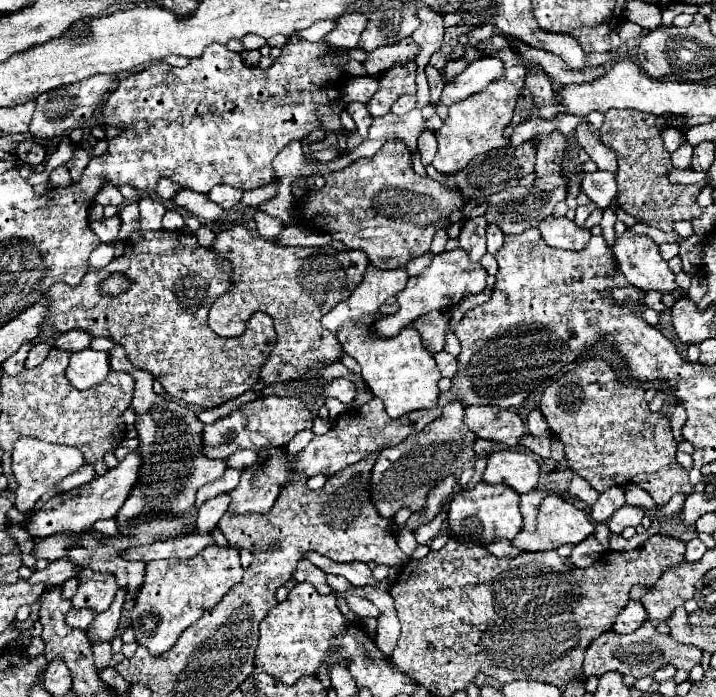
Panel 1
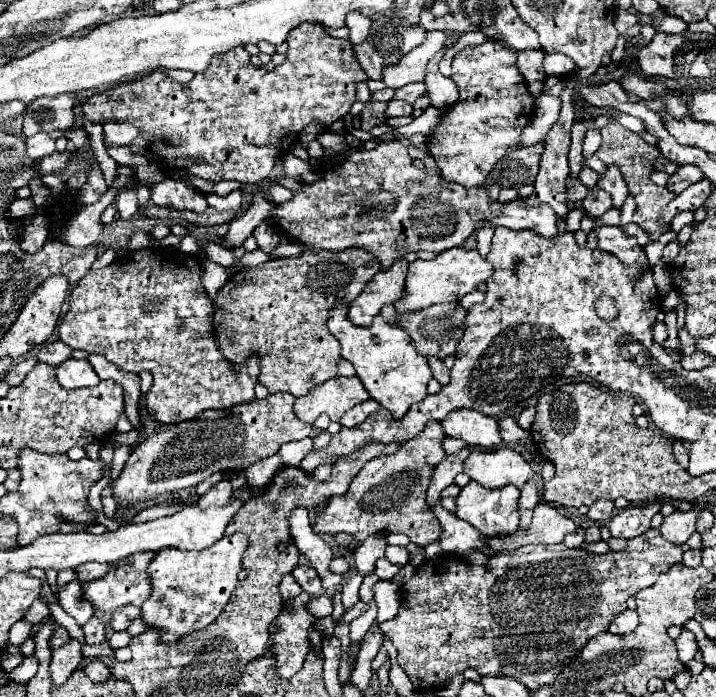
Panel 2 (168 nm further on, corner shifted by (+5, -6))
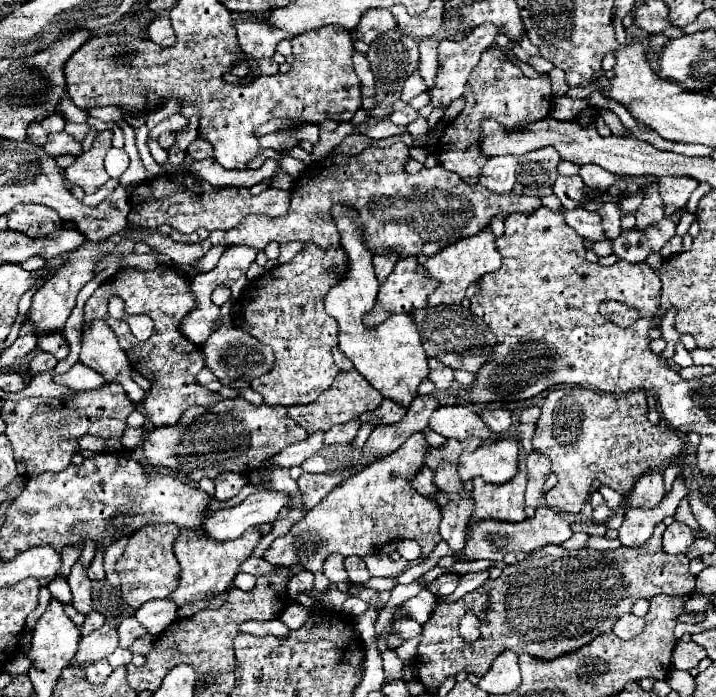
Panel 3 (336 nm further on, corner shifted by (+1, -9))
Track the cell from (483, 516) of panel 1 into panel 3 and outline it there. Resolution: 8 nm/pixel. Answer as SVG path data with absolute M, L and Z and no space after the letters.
M520 470L516 478L506 484L486 484L484 480L472 480L472 500L474 512L472 520L502 520L502 522L522 522L524 514L524 490L526 490L526 472Z

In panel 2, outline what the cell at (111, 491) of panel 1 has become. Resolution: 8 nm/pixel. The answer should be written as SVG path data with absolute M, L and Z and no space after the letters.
M276 393L230 409L206 409L194 419L180 421L166 431L150 435L136 445L114 483L116 501L120 505L132 505L154 495L196 487L212 473L244 471L254 461L278 453L284 443L308 437L312 425L296 419L292 413L294 401L288 393Z

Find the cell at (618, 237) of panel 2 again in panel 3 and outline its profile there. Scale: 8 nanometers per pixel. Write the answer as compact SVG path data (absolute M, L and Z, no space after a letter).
M580 208L580 210L566 210L564 212L564 220L566 220L568 226L572 226L586 240L592 240L592 242L608 240L604 236L604 230L600 228L600 214L598 212L588 212L584 208Z

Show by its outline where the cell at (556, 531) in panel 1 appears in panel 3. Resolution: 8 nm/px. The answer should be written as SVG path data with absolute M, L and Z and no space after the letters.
M548 506L536 508L534 518L528 518L518 524L508 524L508 522L500 522L500 520L480 520L480 522L472 520L470 528L472 528L472 536L466 542L464 552L460 554L466 560L480 560L480 558L502 560L504 554L508 554L508 552L514 552L514 550L516 552L532 552L546 544L562 544L572 536L570 524Z

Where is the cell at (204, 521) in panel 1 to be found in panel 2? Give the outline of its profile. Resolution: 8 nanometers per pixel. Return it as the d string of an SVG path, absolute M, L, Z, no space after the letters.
M224 477L206 495L202 495L198 499L198 505L202 505L202 507L208 507L208 505L224 505L224 503L230 501L230 497L232 497L232 485L230 485L230 479Z

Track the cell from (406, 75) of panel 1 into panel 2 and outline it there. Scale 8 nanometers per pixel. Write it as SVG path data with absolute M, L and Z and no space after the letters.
M408 83L404 87L400 87L396 91L396 99L402 99L406 103L414 103L418 97L422 97L426 93L426 87L424 83Z

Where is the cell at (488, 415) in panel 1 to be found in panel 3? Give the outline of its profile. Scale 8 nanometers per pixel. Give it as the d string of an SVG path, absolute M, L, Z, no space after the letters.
M466 404L440 406L430 416L430 430L454 440L466 440L468 436L476 436L480 440L492 438L492 430L484 424L480 414Z

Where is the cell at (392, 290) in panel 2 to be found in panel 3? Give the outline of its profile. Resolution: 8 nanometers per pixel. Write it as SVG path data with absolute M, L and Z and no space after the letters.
M414 256L398 260L392 274L378 290L374 308L364 314L364 324L368 328L382 324L392 314L410 312L424 308L428 296L436 290L438 282L428 278Z

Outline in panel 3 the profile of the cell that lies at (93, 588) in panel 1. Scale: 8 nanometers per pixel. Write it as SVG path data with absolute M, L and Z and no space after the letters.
M156 524L156 526L144 526L130 536L124 554L116 564L116 572L120 576L120 598L112 598L114 604L122 604L124 608L138 610L148 600L170 596L170 592L176 588L178 572L180 572L172 552L172 544L178 534L180 528L174 524L166 524L166 526Z

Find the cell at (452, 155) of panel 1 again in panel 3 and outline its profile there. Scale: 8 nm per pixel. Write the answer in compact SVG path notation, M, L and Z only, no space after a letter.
M486 48L480 62L468 76L464 98L466 108L451 122L451 126L449 123L445 126L435 151L439 164L446 170L456 172L466 184L476 186L482 168L488 162L488 156L480 152L478 142L478 131L483 120L492 118L508 129L522 121L544 120L552 106L552 90L548 78L526 78L522 70L508 60L504 50Z

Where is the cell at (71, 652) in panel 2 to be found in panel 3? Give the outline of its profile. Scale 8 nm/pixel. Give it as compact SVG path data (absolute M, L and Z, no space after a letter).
M104 624L102 628L94 630L90 636L80 638L78 650L76 650L74 658L72 658L72 666L74 666L74 664L84 664L84 662L102 660L104 656L108 656L110 652L114 652L116 646L118 646L116 626Z

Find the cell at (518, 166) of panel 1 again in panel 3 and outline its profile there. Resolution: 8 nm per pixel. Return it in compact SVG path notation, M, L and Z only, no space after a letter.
M540 148L526 152L524 156L518 158L518 174L516 180L522 186L530 188L542 188L542 186L552 186L558 178L558 166L560 156L554 148Z

